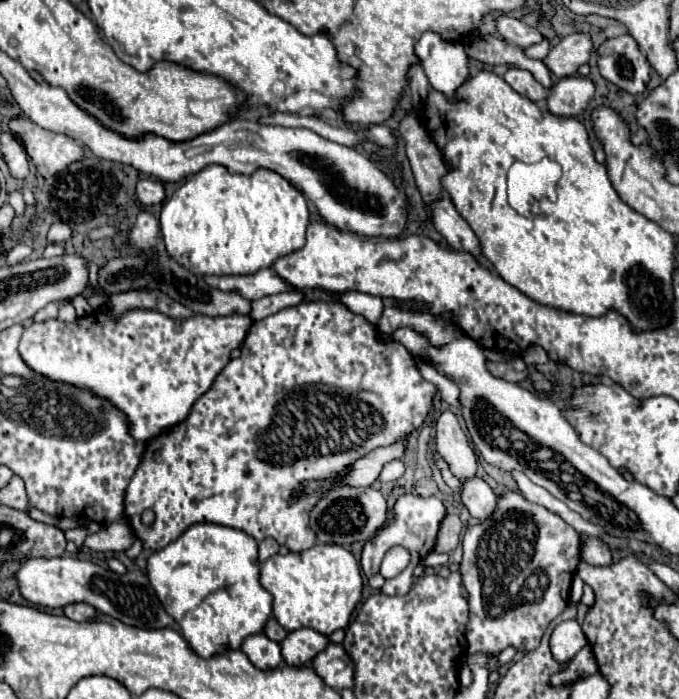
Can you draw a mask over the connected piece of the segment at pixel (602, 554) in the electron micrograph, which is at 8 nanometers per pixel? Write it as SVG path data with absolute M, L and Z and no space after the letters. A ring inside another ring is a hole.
M584 536L582 538L582 560L592 566L608 566L612 564L612 550L602 538Z

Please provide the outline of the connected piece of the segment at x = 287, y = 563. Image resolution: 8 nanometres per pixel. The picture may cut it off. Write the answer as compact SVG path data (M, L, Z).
M316 544L302 552L288 552L288 554L274 554L268 558L260 568L260 584L272 594L274 598L274 618L288 630L300 628L314 628L322 634L332 634L338 628L346 628L350 616L362 596L362 576L356 558L338 544Z

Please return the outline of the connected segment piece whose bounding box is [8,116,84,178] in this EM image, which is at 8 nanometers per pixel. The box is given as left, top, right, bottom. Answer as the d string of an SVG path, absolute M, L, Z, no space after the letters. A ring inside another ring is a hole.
M14 116L8 128L18 136L42 178L52 178L76 160L84 158L84 148L70 136L44 130L26 116Z

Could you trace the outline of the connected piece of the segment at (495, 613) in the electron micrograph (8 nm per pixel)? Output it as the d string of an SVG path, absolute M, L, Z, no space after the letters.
M504 492L500 494L492 516L466 530L462 546L464 558L460 564L460 576L468 590L470 602L466 652L500 654L508 646L514 646L518 652L526 654L538 648L548 624L564 612L570 600L572 578L580 564L580 534L558 514L546 510L544 506L528 502L518 492Z

